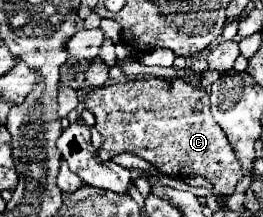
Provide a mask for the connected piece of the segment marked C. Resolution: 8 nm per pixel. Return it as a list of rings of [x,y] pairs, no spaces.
[[[164,77],[122,79],[104,85],[100,89],[92,89],[84,101],[84,107],[96,117],[96,129],[102,135],[98,155],[104,161],[110,161],[120,153],[134,153],[152,163],[158,171],[176,179],[184,179],[190,175],[204,175],[216,187],[216,193],[222,195],[232,195],[236,183],[244,177],[244,171],[236,161],[234,149],[230,147],[222,129],[212,119],[208,93],[204,89],[194,87],[192,83]]]

